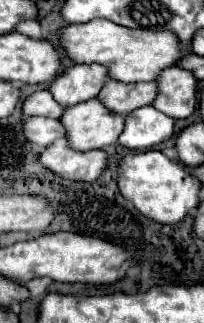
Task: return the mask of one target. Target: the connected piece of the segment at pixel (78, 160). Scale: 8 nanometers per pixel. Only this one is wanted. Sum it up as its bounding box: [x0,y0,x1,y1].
[40,140,110,182]

